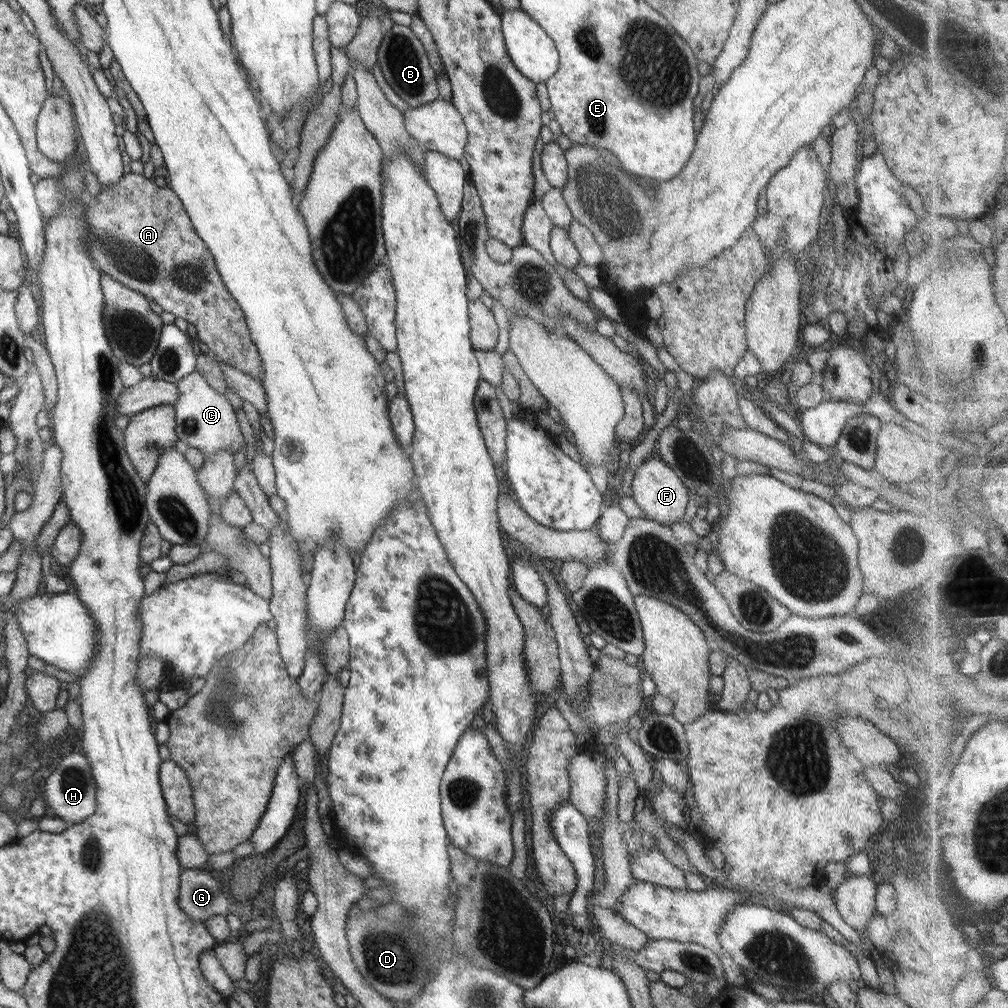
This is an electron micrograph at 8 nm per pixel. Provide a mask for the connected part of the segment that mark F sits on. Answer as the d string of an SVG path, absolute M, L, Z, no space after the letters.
M657 455L651 456L635 470L632 481L634 500L642 511L645 518L661 525L676 524L683 520L688 508L689 488L676 476L676 473Z

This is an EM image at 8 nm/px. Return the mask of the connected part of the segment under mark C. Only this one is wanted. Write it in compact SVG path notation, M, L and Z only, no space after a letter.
M192 372L175 384L178 387L178 400L173 405L175 408L175 432L180 445L196 448L204 457L212 456L221 450L238 452L244 444L244 434L240 430L235 410L229 400L220 392L216 392L200 372Z

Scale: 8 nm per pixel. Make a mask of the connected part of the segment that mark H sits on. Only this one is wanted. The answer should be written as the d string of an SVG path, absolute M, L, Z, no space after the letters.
M74 752L64 757L52 775L46 779L45 790L48 813L53 812L68 825L78 825L96 812L96 781L90 761L84 753Z

